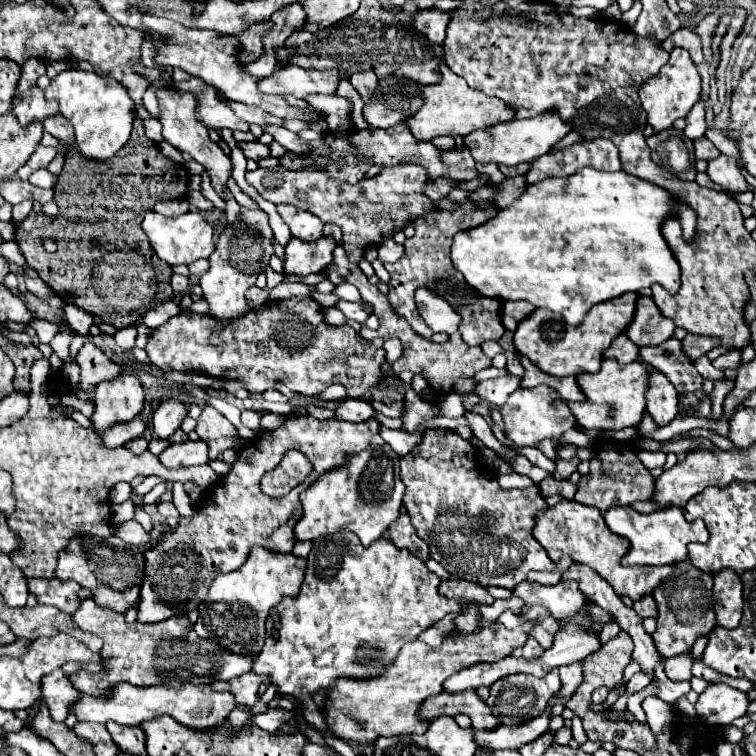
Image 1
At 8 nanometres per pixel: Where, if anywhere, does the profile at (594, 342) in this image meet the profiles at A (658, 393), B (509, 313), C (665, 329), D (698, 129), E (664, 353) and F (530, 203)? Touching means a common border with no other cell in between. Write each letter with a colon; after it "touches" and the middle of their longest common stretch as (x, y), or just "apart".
A: apart
B: touches (523, 318)
C: touches (632, 316)
D: apart
E: apart
F: touches (588, 310)

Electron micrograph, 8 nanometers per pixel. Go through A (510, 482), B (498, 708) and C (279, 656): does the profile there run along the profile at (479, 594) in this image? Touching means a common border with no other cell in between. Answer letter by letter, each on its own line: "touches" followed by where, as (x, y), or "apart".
A: apart
B: apart
C: touches (446, 596)

